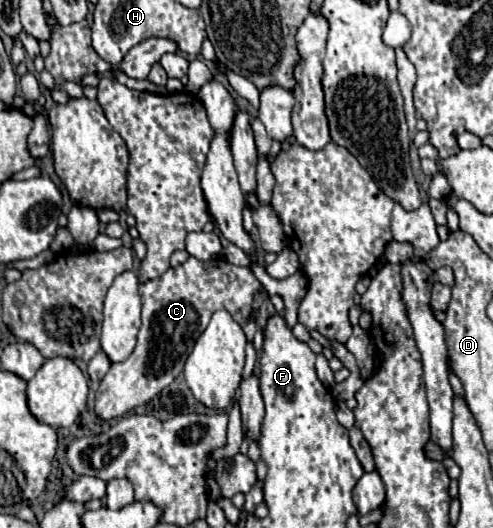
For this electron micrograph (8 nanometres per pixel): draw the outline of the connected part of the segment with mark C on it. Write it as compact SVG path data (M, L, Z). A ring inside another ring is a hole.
M189 258L185 264L169 268L163 276L143 282L139 286L143 312L137 346L125 362L113 364L101 380L95 402L97 416L109 420L147 404L165 386L169 386L179 372L183 372L189 350L207 328L213 312L225 308L233 320L243 326L249 318L253 296L259 290L263 290L263 286L249 268L233 266L225 258L209 262Z

